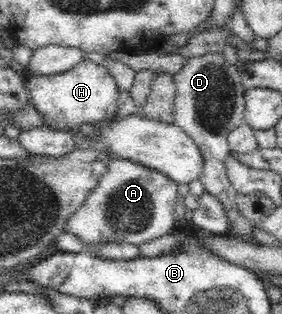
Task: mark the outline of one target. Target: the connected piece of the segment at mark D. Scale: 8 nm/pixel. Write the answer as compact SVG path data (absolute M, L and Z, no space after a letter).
M208 52L203 56L192 57L182 65L180 72L174 74L175 108L174 124L179 126L194 143L198 145L204 166L200 172L199 180L203 183L205 191L214 195L220 203L228 220L233 227L233 234L246 240L258 241L251 236L252 227L243 214L240 214L236 202L237 192L231 185L230 179L224 168L224 161L231 154L228 134L236 126L244 123L245 88L242 85L240 65L229 64L224 60L224 55L218 52Z

